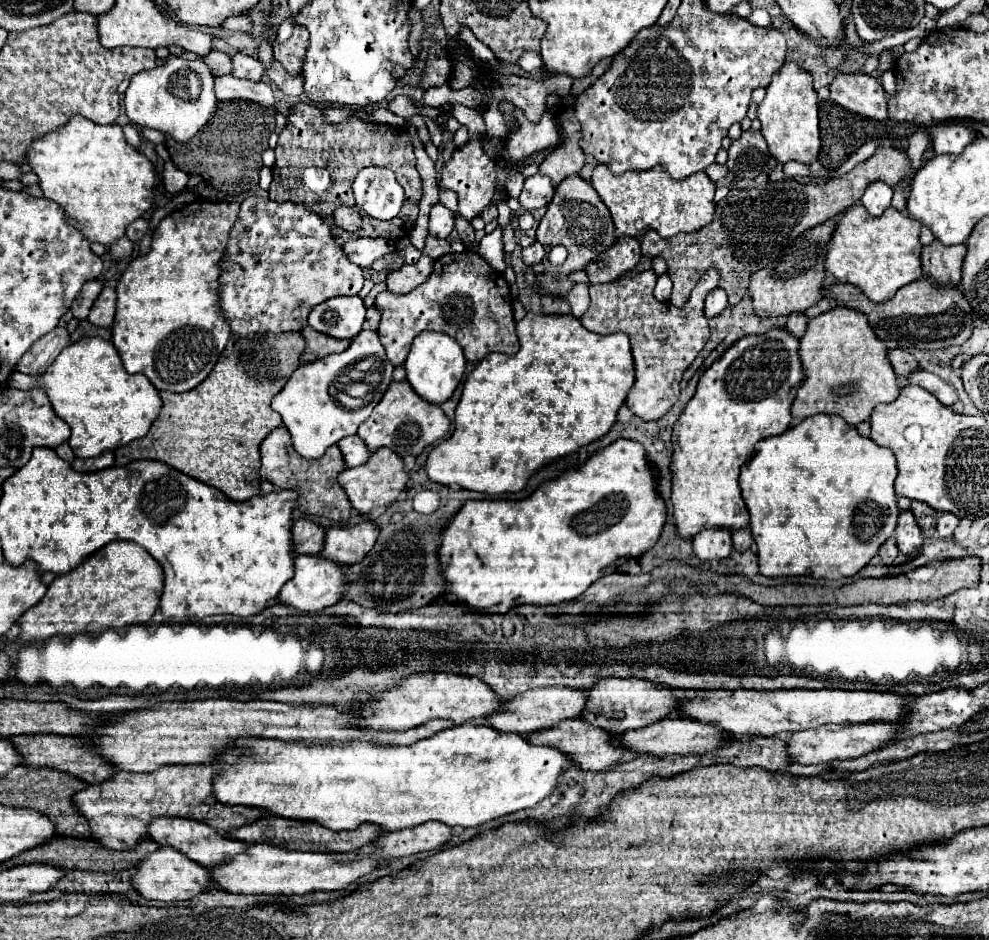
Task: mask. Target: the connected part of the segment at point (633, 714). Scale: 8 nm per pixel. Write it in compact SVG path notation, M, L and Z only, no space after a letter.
M606 677L586 691L586 707L580 713L580 719L598 729L604 729L610 735L620 735L630 727L644 727L646 723L662 721L666 715L670 715L676 709L676 705L678 705L678 697L670 687L660 687L658 683L650 683L642 679Z

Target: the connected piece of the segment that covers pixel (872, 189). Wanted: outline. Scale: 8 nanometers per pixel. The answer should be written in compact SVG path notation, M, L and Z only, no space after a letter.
M876 181L872 183L864 195L862 195L862 205L866 207L866 211L874 217L880 217L888 207L890 207L890 201L892 201L892 187L882 183L882 181Z

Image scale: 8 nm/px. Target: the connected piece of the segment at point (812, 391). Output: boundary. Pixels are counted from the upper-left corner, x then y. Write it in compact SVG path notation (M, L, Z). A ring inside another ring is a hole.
M836 307L810 319L804 337L800 339L800 359L806 379L792 405L792 417L796 421L816 413L834 413L844 417L846 423L858 425L870 421L870 413L876 405L898 399L900 385L888 361L888 347L870 329L866 315L856 309ZM844 383L856 383L858 391L846 397L834 395L832 389Z

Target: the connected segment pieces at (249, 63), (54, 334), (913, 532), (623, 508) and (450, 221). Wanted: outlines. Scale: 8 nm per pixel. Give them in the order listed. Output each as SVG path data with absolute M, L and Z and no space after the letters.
M236 53L232 57L232 75L240 79L250 79L250 81L260 81L264 75L262 63L250 55Z
M56 327L54 331L50 331L48 335L44 335L42 339L38 339L16 363L16 371L26 373L26 375L42 375L46 373L46 369L54 363L54 359L58 357L58 353L70 343L68 339L68 331L64 327Z
M902 511L900 513L894 537L896 537L896 545L898 545L900 553L904 553L908 557L918 555L920 547L924 545L924 537L920 533L920 527L916 525L916 519L914 519L912 511Z
M618 439L612 445L608 445L604 451L594 453L584 465L580 465L574 471L568 471L564 475L560 475L554 481L544 483L540 489L536 489L528 499L522 501L506 501L506 499L488 499L488 501L468 501L462 511L458 511L458 515L450 521L450 525L444 529L442 535L442 545L440 545L440 563L442 563L442 571L446 575L446 579L450 581L448 591L456 593L460 603L472 609L486 609L488 613L508 613L512 607L518 605L558 605L558 603L570 603L572 599L580 597L596 579L602 577L602 571L606 567L612 567L616 561L620 559L636 559L642 553L646 553L650 547L656 545L656 541L660 539L662 527L666 523L666 505L664 499L660 497L660 493L656 491L654 485L654 473L652 467L646 459L646 451L638 441L630 441L630 439Z
M436 203L430 211L430 235L438 239L448 239L454 229L454 215L442 203Z

